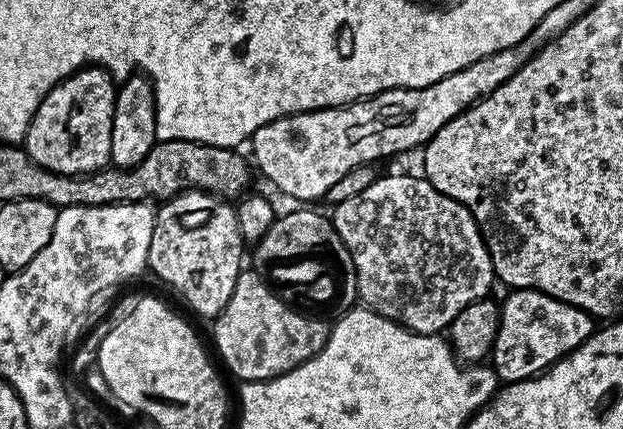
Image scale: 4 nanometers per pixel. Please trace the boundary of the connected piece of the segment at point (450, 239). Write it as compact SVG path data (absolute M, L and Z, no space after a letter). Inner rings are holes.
M388 174L385 178L384 175L377 177L376 182L370 184L370 188L358 192L358 196L350 196L350 200L335 203L333 210L336 211L331 211L330 214L332 226L338 232L342 244L346 244L346 248L350 252L356 273L356 293L359 301L367 309L378 312L382 316L394 320L400 326L405 326L406 329L419 334L440 334L447 331L449 324L454 320L454 316L458 316L458 312L462 312L462 308L466 308L466 304L474 304L479 298L489 297L490 291L488 289L491 288L492 282L494 283L494 275L490 252L486 248L484 237L480 235L479 224L465 206L458 204L458 200L450 200L450 196L438 192L438 188L430 185L427 178L423 176L415 178L412 174Z

